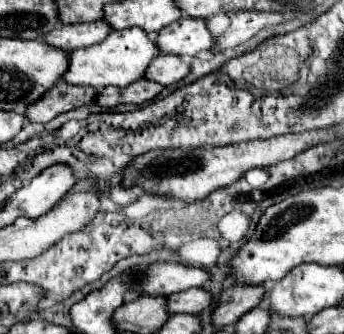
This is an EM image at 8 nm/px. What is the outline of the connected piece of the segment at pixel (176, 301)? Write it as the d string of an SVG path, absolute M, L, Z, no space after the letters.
M199 287L199 289L187 289L181 293L167 295L167 311L169 313L199 313L205 309L211 301L211 295Z

